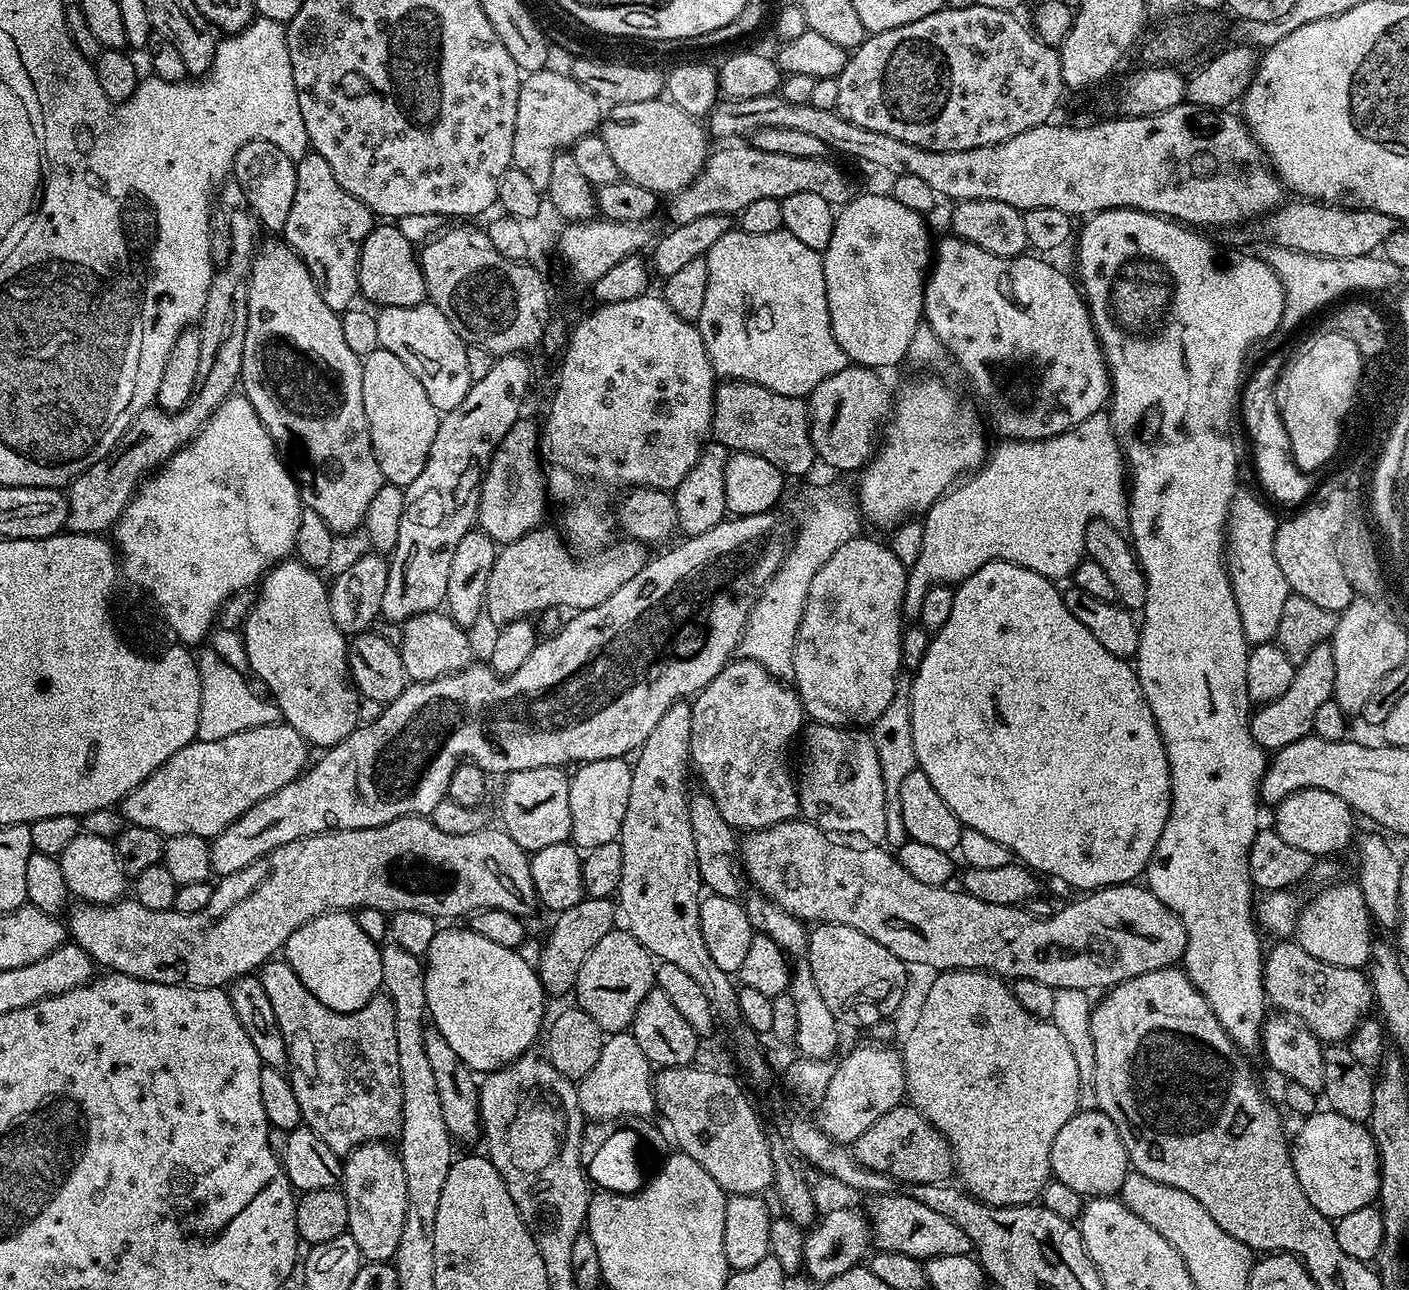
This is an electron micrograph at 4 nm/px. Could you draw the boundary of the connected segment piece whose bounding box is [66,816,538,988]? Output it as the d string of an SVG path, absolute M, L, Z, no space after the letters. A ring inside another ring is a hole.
M400 816L394 822L373 828L355 828L341 832L333 830L320 832L316 836L303 836L294 842L286 842L286 846L278 846L278 850L250 862L250 866L246 866L234 874L219 877L215 881L210 902L206 902L206 906L202 906L202 910L198 910L198 914L182 914L175 910L146 910L146 906L142 906L142 902L138 902L135 898L121 898L115 904L76 902L67 909L66 932L71 943L82 946L82 950L86 950L86 954L90 954L93 962L99 967L100 964L104 967L101 969L121 972L130 978L138 978L146 982L181 984L187 988L224 988L231 985L233 980L255 973L267 960L273 959L283 949L284 943L290 938L290 934L294 934L294 930L298 930L303 924L310 922L315 916L321 916L324 912L373 908L385 914L402 910L418 910L422 914L430 914L437 918L443 918L443 916L468 918L482 910L497 908L521 918L528 918L528 915L538 908L529 853L525 852L522 846L518 846L518 842L514 842L514 838L510 838L503 827L495 827L485 826L479 828L474 834L446 834L446 830L438 830L438 826L434 826L428 816Z

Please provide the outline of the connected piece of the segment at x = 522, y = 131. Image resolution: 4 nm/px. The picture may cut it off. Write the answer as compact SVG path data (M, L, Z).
M545 70L527 73L518 90L518 118L514 118L512 167L528 175L542 190L550 182L550 162L558 153L571 149L583 136L591 136L602 123L602 101L570 74Z

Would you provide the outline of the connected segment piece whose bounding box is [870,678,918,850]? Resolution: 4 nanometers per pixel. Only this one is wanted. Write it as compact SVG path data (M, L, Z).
M902 678L897 681L897 688L891 704L886 706L879 718L871 725L870 735L878 750L879 764L882 766L882 778L886 811L885 845L892 850L901 848L908 841L908 831L902 817L901 786L903 779L918 765L914 754L913 718L911 681Z

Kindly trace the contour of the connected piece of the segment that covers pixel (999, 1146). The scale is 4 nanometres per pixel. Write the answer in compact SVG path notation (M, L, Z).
M956 968L952 972L940 972L932 980L932 985L928 988L928 993L924 996L924 1005L920 1008L920 1013L916 1016L916 1021L912 1024L912 1029L908 1032L908 1037L904 1040L904 1048L902 1047L902 1063L904 1065L904 1087L906 1089L907 1099L910 1101L911 1107L917 1108L932 1123L935 1128L941 1132L948 1140L948 1144L952 1148L952 1158L954 1161L954 1172L958 1177L959 1183L966 1189L968 1195L975 1196L983 1204L989 1204L995 1208L1014 1208L1017 1204L1030 1204L1039 1197L1048 1185L1049 1179L1052 1176L1052 1167L1050 1166L1050 1150L1054 1146L1054 1138L1058 1138L1058 1130L1062 1130L1062 1126L1066 1126L1066 1122L1070 1122L1070 1118L1075 1116L1080 1103L1078 1102L1078 1086L1080 1079L1078 1078L1078 1062L1074 1062L1074 1050L1070 1050L1069 1044L1066 1042L1066 1037L1062 1035L1062 1030L1058 1030L1058 1026L1054 1026L1051 1020L1040 1020L1036 1016L1030 1014L1026 1010L1022 1010L1022 1002L1018 1002L1018 998L1012 992L1011 987L1001 977L994 976L990 972L976 972L973 968Z

